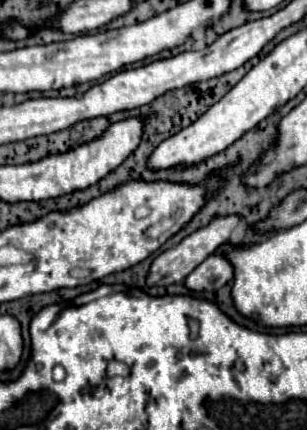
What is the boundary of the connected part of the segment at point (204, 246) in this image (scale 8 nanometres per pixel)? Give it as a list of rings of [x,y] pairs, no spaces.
[[[227,214],[227,216],[219,216],[219,218],[213,218],[207,226],[199,228],[197,232],[189,234],[185,240],[181,240],[177,246],[165,250],[163,254],[159,254],[153,264],[151,264],[151,270],[149,270],[149,276],[147,276],[147,284],[149,286],[167,286],[167,284],[175,284],[175,282],[183,282],[203,260],[207,260],[211,254],[217,252],[219,246],[223,246],[225,242],[229,242],[231,238],[231,232],[243,222],[243,216],[239,214]]]

